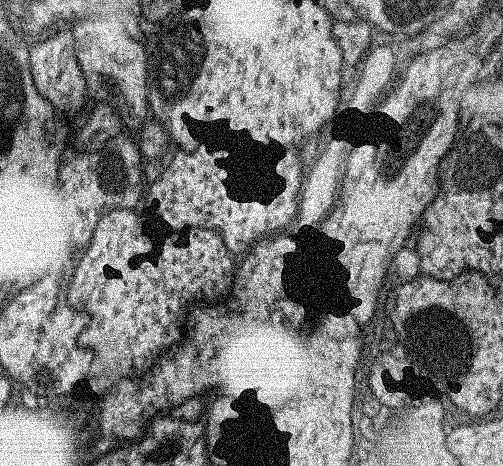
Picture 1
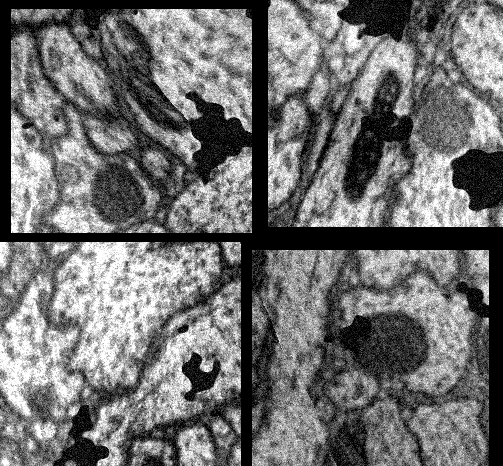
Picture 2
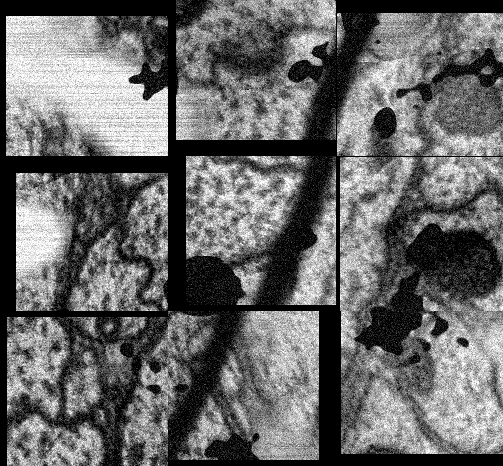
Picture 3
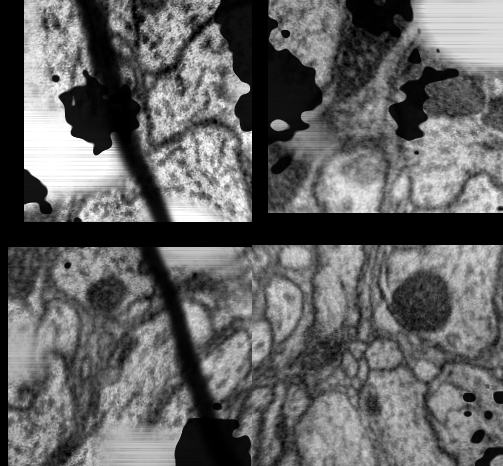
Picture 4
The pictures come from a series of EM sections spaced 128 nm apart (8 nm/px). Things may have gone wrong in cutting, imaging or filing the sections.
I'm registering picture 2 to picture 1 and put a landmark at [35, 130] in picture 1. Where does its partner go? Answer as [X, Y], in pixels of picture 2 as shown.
[18, 153]

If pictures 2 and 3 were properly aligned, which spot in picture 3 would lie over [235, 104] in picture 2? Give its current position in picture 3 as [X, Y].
[283, 56]

